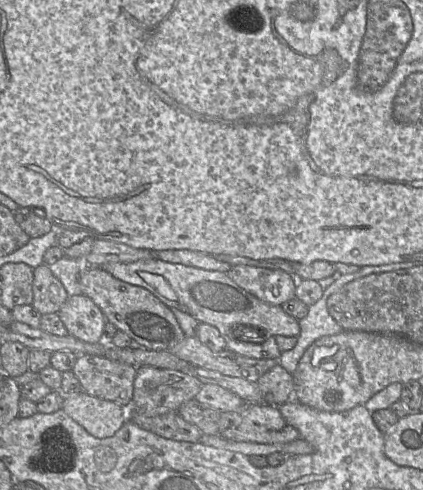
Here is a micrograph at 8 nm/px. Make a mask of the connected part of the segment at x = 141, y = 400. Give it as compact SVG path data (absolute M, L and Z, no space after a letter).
M141 366L134 380L132 407L147 416L177 413L184 403L195 399L202 385L189 373Z

